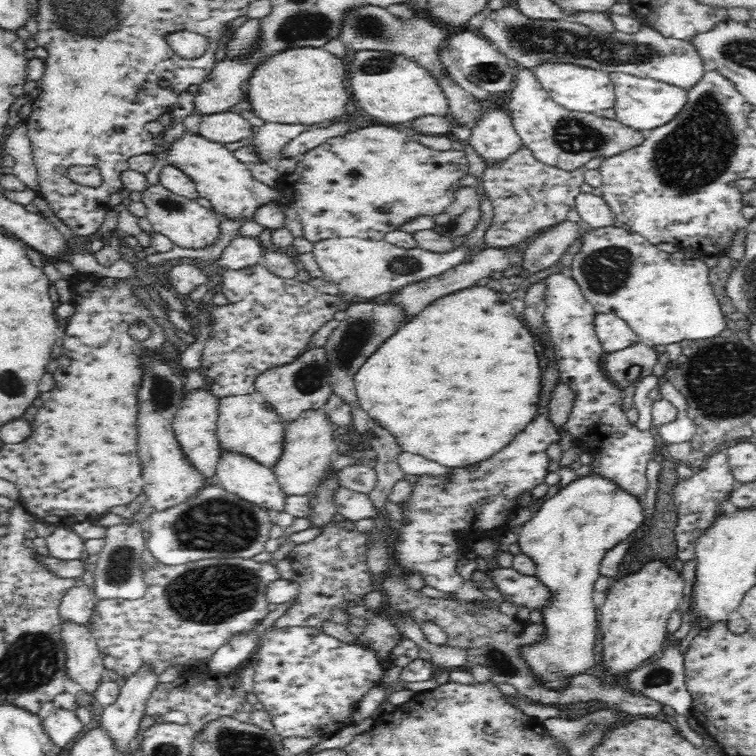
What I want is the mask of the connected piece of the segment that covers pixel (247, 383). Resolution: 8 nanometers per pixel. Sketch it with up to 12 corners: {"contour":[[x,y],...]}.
{"contour":[[260,265],[226,271],[229,303],[200,371],[219,400],[302,356],[348,307]]}

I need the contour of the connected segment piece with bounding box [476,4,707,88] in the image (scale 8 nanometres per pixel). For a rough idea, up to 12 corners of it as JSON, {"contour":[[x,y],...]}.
{"contour":[[504,4],[478,34],[514,66],[571,64],[691,87],[706,67],[690,42]]}

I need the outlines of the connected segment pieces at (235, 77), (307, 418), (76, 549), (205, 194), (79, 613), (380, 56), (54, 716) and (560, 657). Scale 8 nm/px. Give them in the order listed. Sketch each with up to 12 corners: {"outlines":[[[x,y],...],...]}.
{"outlines":[[[216,62],[194,95],[201,117],[240,102],[256,63]],[[325,408],[285,427],[273,468],[287,495],[310,495],[338,452]],[[68,524],[45,539],[55,559],[79,560],[84,540]],[[185,134],[170,165],[222,221],[254,221],[287,203],[219,143]],[[81,579],[63,596],[61,619],[89,623],[100,600]],[[356,51],[357,108],[408,125],[448,117],[428,73],[387,52]],[[53,709],[41,721],[61,748],[82,734],[75,710]],[[586,475],[514,529],[546,587],[518,647],[565,693],[593,667],[600,562],[642,526],[634,497]]]}

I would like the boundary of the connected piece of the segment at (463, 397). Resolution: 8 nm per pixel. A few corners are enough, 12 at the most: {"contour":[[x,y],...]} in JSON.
{"contour":[[510,295],[430,302],[356,371],[404,452],[487,461],[538,412]]}

